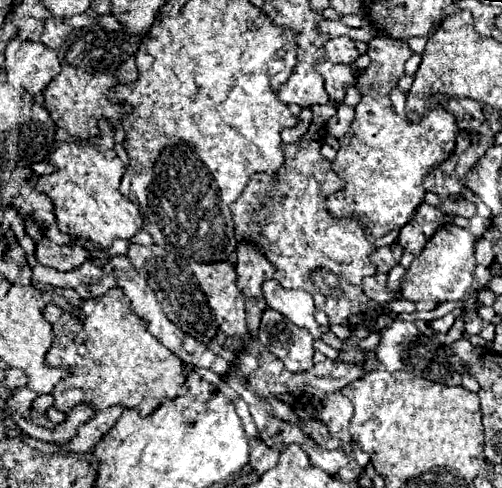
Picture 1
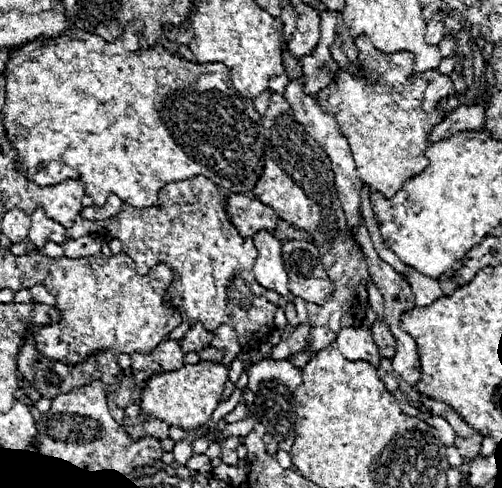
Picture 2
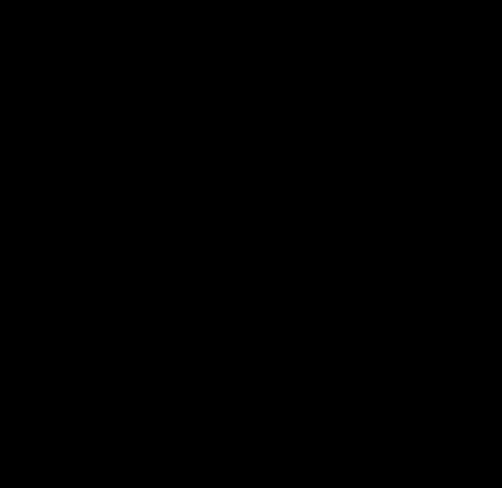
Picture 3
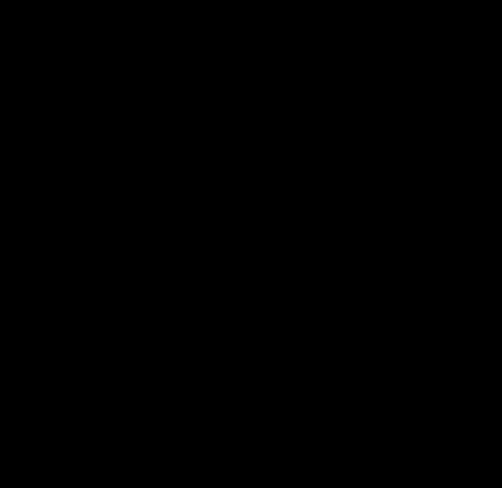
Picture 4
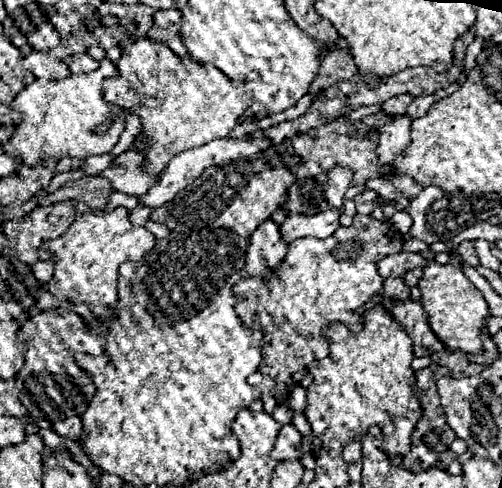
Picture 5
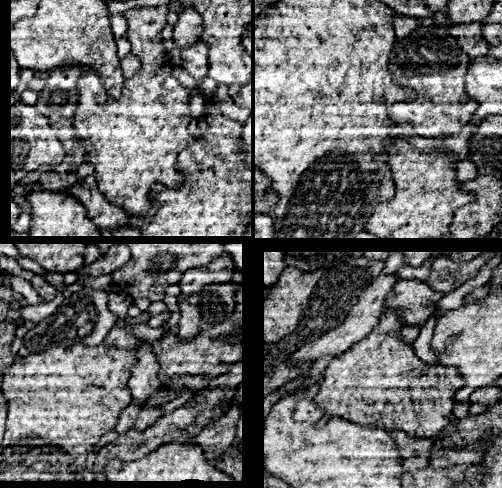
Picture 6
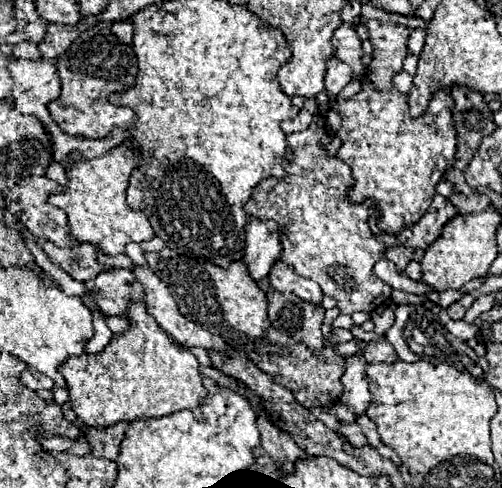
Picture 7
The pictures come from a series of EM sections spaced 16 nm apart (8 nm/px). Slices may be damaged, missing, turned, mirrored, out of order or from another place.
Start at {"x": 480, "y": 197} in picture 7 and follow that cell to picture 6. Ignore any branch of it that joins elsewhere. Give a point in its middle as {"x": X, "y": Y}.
{"x": 58, "y": 183}

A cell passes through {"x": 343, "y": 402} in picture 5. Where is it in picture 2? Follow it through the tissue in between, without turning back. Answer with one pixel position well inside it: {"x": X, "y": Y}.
{"x": 104, "y": 302}

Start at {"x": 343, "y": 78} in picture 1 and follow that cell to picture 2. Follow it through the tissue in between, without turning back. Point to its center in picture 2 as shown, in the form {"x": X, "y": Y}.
{"x": 42, "y": 228}

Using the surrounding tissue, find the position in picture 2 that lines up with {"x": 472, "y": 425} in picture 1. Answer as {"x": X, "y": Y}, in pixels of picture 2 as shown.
{"x": 322, "y": 476}

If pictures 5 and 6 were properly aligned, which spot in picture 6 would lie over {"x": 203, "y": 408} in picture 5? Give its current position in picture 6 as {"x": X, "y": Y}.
{"x": 279, "y": 75}

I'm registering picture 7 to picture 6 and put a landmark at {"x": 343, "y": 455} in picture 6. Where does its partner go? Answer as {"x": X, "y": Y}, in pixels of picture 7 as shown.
{"x": 176, "y": 447}

